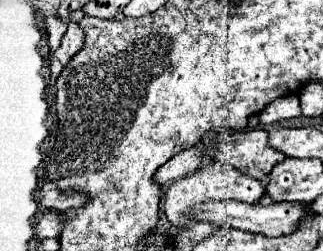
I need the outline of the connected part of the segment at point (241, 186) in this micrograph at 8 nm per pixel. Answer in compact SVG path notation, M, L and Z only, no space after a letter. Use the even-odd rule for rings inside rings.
M210 161L204 167L200 167L196 173L188 175L168 187L168 191L164 195L164 213L172 225L184 227L184 225L190 225L190 219L186 213L194 205L200 205L206 201L220 201L220 199L240 199L244 203L258 203L262 199L262 195L264 195L264 187L260 181L244 175L242 171L238 171L226 163Z

